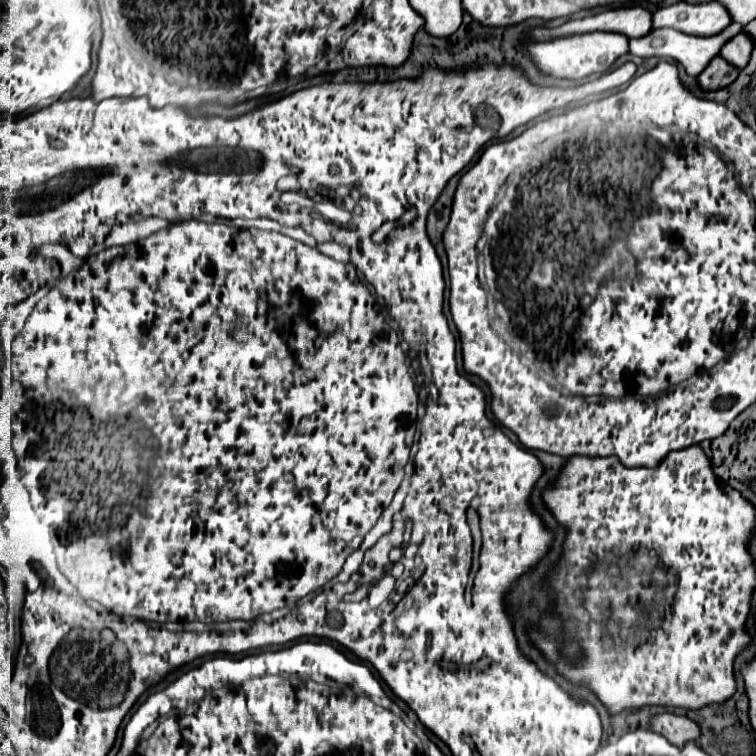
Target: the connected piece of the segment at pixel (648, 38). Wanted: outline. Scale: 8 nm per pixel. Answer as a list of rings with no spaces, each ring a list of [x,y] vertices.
[[[731,23],[723,33],[717,33],[713,37],[695,37],[695,35],[687,35],[687,33],[673,31],[673,29],[653,29],[645,37],[631,39],[629,41],[629,51],[633,55],[637,55],[637,57],[665,57],[665,59],[673,59],[673,61],[681,63],[689,75],[697,77],[711,63],[711,59],[719,55],[721,47],[729,39],[733,39],[737,33],[741,33],[741,31],[743,31],[743,25],[739,25],[739,23]]]

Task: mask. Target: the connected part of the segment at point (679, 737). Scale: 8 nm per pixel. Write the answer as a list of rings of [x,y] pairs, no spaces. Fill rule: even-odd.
[[[671,713],[657,715],[653,719],[653,731],[663,735],[677,747],[683,747],[689,741],[697,741],[697,737],[701,735],[701,729],[697,723],[693,723],[687,717],[679,717],[679,715],[671,715]]]

